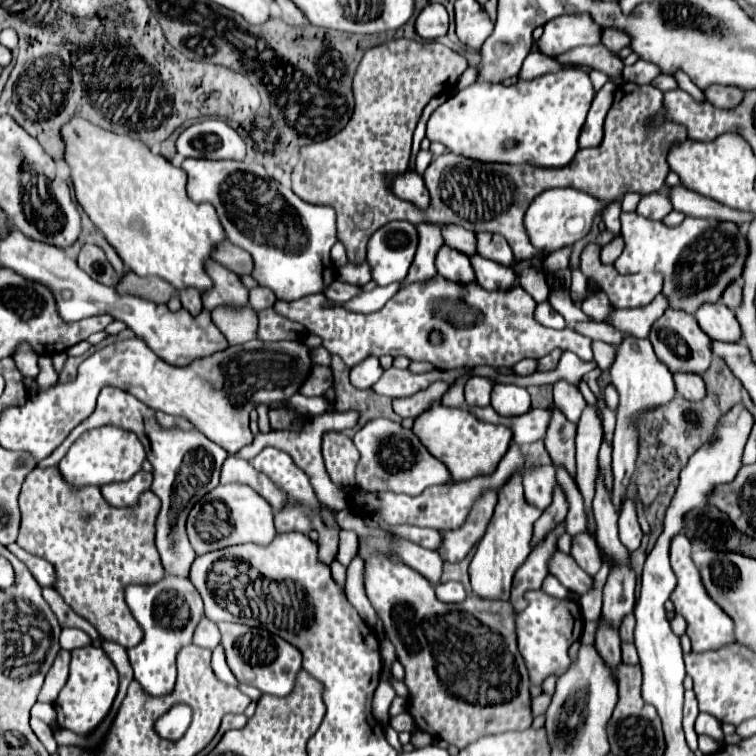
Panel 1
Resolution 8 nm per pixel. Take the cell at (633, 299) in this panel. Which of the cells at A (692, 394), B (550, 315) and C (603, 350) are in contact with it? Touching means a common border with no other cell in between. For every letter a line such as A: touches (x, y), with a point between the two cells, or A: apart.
A: apart
B: apart
C: apart

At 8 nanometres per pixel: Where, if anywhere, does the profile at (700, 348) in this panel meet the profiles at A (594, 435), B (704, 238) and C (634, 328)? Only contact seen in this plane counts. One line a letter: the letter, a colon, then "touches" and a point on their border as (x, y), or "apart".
A: apart
B: touches (682, 310)
C: touches (656, 320)

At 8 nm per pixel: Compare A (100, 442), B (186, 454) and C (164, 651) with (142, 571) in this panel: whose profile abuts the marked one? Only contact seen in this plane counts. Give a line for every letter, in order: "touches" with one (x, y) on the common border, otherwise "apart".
A: touches (71, 485)
B: touches (155, 529)
C: touches (131, 611)

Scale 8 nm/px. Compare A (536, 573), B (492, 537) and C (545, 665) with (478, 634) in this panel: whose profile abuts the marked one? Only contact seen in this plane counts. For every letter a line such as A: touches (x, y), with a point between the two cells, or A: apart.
A: touches (513, 606)
B: touches (489, 599)
C: touches (520, 652)

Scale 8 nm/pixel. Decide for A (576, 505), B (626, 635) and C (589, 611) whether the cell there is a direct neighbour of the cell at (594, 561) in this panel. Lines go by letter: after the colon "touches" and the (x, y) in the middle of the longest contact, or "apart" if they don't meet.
A: touches (583, 533)
B: apart
C: touches (601, 565)

